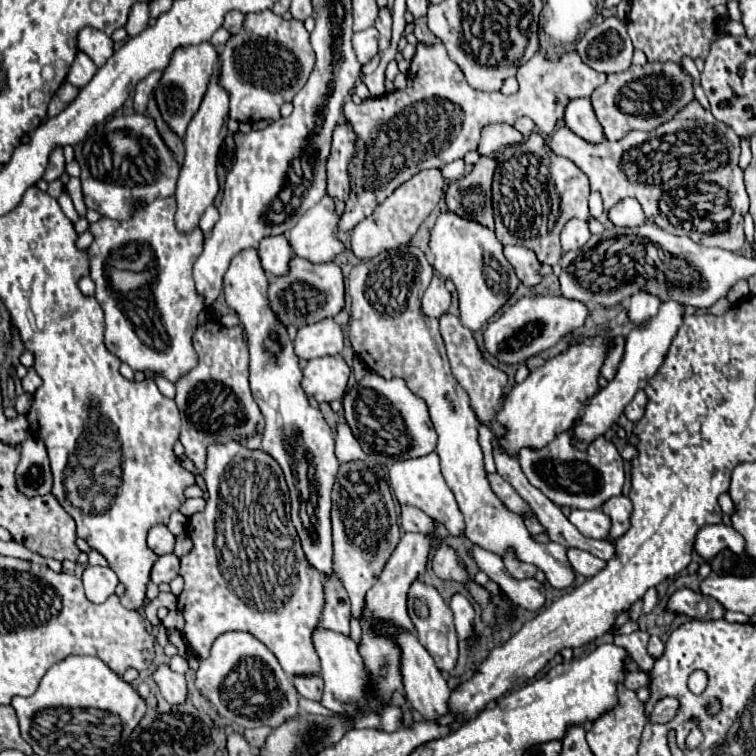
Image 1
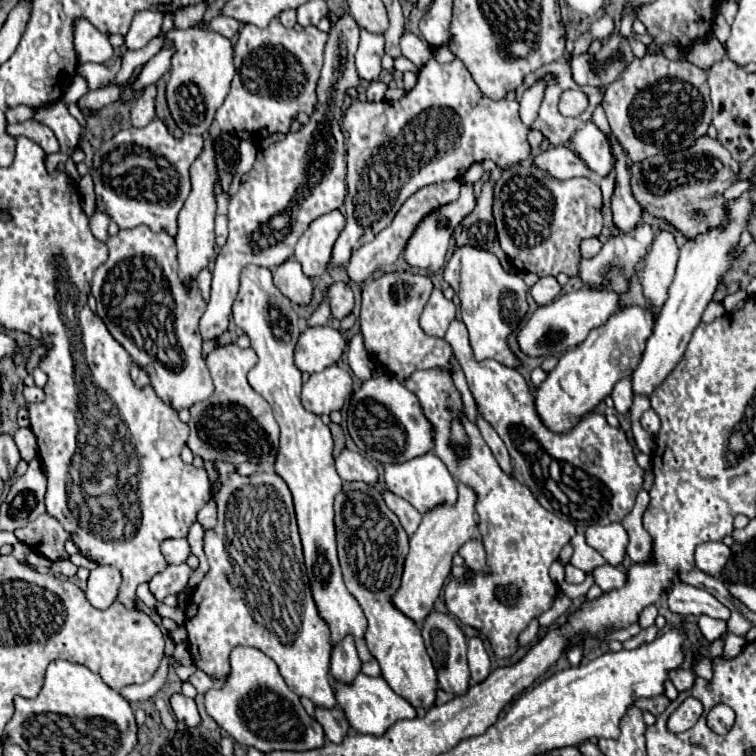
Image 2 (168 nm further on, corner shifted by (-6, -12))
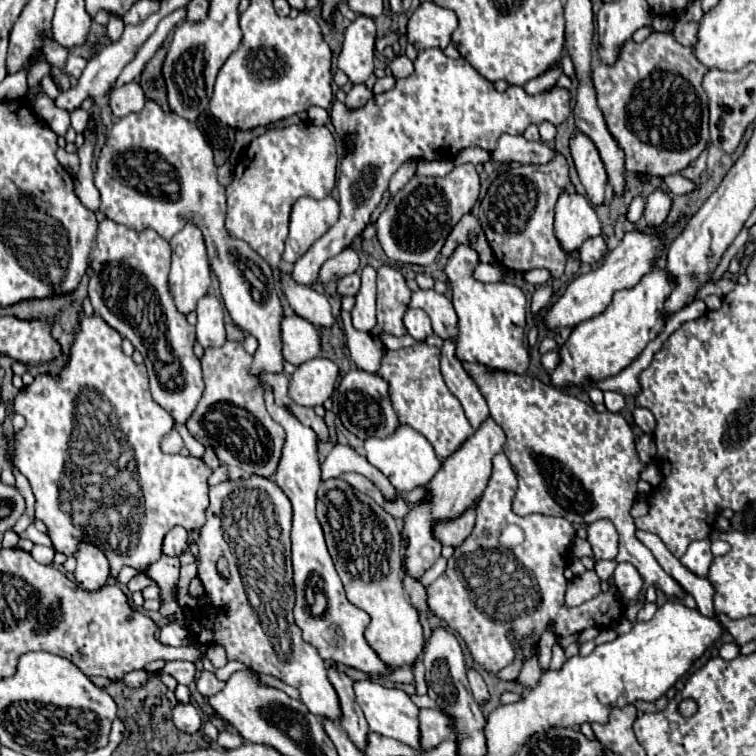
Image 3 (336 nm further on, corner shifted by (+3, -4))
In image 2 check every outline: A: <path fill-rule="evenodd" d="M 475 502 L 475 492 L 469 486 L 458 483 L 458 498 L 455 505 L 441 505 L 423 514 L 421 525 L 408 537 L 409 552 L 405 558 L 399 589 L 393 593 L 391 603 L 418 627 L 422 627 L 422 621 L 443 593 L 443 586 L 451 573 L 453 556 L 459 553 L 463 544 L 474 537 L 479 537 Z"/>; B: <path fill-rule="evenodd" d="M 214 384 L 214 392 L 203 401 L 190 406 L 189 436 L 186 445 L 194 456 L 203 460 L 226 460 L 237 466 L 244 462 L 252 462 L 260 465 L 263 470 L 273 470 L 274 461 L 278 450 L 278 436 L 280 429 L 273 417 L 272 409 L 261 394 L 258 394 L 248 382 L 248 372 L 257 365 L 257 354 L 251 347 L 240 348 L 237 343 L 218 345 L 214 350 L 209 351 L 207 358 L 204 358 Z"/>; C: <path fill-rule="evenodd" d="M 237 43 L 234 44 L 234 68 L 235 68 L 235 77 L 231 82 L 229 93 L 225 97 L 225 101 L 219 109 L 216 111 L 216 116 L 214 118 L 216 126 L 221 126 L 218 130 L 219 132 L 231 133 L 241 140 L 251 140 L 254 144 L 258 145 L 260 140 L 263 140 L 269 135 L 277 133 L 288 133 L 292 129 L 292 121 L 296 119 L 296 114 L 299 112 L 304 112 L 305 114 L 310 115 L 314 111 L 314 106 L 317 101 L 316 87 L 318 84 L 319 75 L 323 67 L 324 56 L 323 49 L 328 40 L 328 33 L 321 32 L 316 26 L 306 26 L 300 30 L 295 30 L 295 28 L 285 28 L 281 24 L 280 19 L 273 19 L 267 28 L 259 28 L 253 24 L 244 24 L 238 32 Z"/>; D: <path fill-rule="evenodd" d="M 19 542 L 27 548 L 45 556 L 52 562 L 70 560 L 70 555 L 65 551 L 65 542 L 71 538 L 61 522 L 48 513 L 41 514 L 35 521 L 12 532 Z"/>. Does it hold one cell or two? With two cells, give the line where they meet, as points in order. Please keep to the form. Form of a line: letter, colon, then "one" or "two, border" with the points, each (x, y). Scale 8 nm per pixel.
A: one
B: one
C: one
D: one

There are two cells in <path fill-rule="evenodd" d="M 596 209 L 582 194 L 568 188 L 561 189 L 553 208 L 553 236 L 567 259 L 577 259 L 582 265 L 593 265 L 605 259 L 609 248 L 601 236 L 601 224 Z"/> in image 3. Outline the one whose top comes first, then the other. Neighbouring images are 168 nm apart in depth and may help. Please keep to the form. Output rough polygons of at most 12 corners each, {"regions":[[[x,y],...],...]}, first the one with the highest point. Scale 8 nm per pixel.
{"regions":[[[561,189],[553,236],[567,259],[601,235],[596,209]],[[601,235],[586,240],[579,250],[582,265],[593,265],[609,254]]]}

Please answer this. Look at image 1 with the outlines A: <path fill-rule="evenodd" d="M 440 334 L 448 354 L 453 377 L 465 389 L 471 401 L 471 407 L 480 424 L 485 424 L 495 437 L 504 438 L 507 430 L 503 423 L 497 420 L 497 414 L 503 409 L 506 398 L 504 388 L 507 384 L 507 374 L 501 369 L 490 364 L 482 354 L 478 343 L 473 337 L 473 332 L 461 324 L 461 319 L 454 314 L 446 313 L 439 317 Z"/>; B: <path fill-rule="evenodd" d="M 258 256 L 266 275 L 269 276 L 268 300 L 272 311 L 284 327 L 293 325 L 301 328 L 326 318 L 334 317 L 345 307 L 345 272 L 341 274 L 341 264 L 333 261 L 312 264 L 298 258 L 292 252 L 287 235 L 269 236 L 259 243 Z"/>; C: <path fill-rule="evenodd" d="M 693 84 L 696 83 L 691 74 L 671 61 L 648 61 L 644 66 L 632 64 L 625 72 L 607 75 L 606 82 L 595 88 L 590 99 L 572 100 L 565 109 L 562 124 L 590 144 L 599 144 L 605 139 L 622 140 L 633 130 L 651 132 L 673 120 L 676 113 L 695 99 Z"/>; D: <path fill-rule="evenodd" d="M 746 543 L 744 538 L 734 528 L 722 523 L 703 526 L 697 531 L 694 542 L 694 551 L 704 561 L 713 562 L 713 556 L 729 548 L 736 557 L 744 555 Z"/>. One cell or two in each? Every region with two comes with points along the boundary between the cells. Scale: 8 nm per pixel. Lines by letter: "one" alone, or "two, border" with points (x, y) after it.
A: one
B: two, border (294, 255), (288, 263), (289, 267), (285, 275), (269, 278)
C: two, border (590, 99), (592, 110), (600, 123), (605, 138)
D: one

